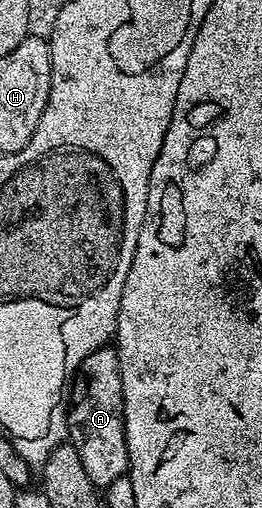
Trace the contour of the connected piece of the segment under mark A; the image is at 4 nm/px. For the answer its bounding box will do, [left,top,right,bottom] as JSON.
[67,345,129,489]

